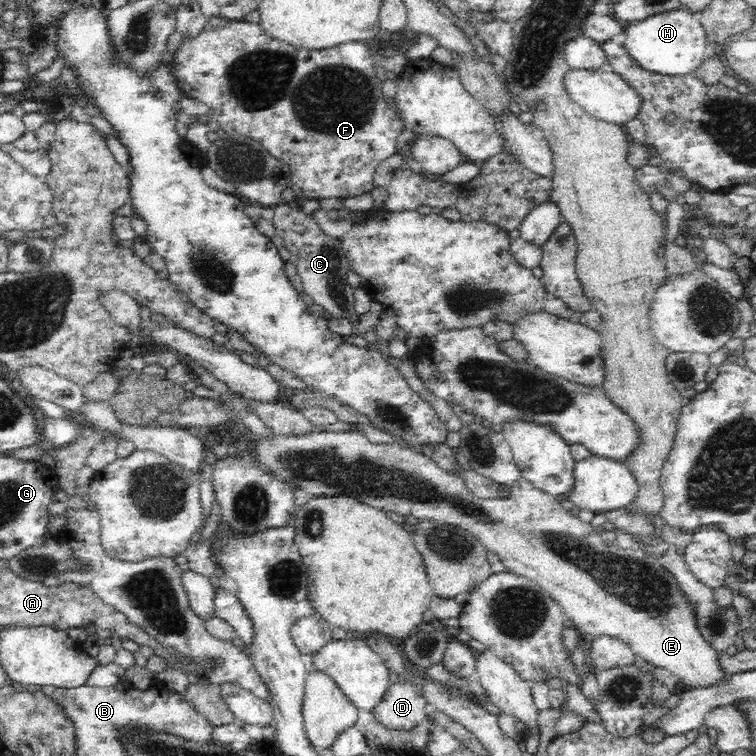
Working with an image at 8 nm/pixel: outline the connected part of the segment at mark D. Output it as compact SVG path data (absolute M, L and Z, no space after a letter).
M404 680L391 684L372 710L375 719L392 730L414 728L426 719L427 700L414 685Z

